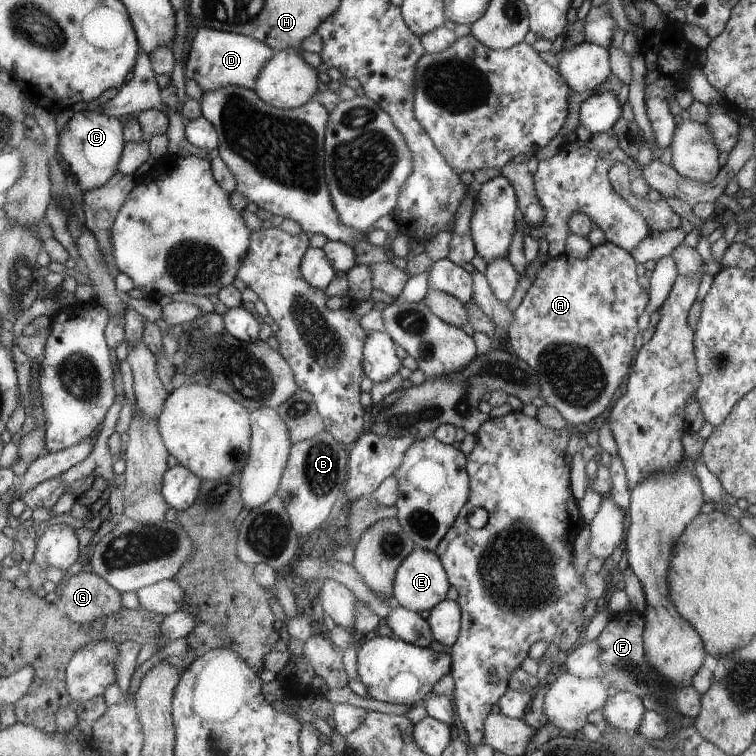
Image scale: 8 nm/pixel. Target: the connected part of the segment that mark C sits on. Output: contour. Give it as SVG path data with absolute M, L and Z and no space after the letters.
M85 109L72 114L58 134L58 150L67 164L68 174L73 176L81 192L106 185L117 172L117 162L124 150L123 123L117 117L105 116L96 109Z

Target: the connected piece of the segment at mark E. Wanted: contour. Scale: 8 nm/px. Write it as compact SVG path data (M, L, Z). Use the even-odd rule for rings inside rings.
M415 547L411 553L401 562L393 578L392 597L395 604L407 610L420 613L421 610L429 610L438 602L443 601L445 592L450 584L447 584L447 572L443 563L433 550Z

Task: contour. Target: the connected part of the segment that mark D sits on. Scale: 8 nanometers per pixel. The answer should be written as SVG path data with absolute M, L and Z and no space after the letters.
M201 26L195 36L185 60L184 78L197 83L202 92L211 92L223 86L233 85L253 90L253 82L260 73L261 66L275 54L272 47L257 39L237 33L213 30Z

